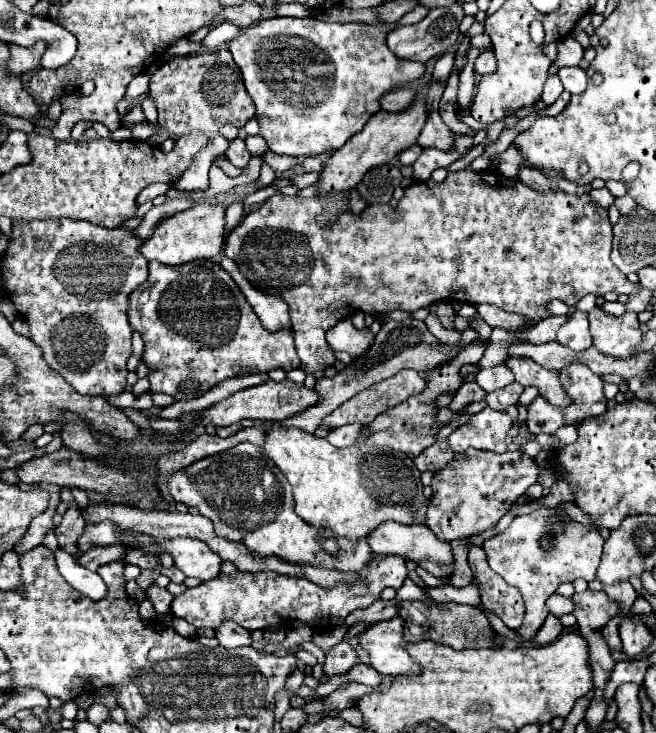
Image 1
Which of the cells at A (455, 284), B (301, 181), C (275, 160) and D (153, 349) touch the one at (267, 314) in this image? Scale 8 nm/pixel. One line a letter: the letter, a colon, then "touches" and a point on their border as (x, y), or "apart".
A: touches (261, 290)
B: apart
C: apart
D: touches (249, 303)

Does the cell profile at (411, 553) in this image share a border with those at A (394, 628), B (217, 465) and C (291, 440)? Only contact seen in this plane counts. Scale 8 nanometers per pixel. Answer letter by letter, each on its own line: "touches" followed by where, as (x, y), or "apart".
A: apart
B: touches (369, 546)
C: touches (392, 520)

